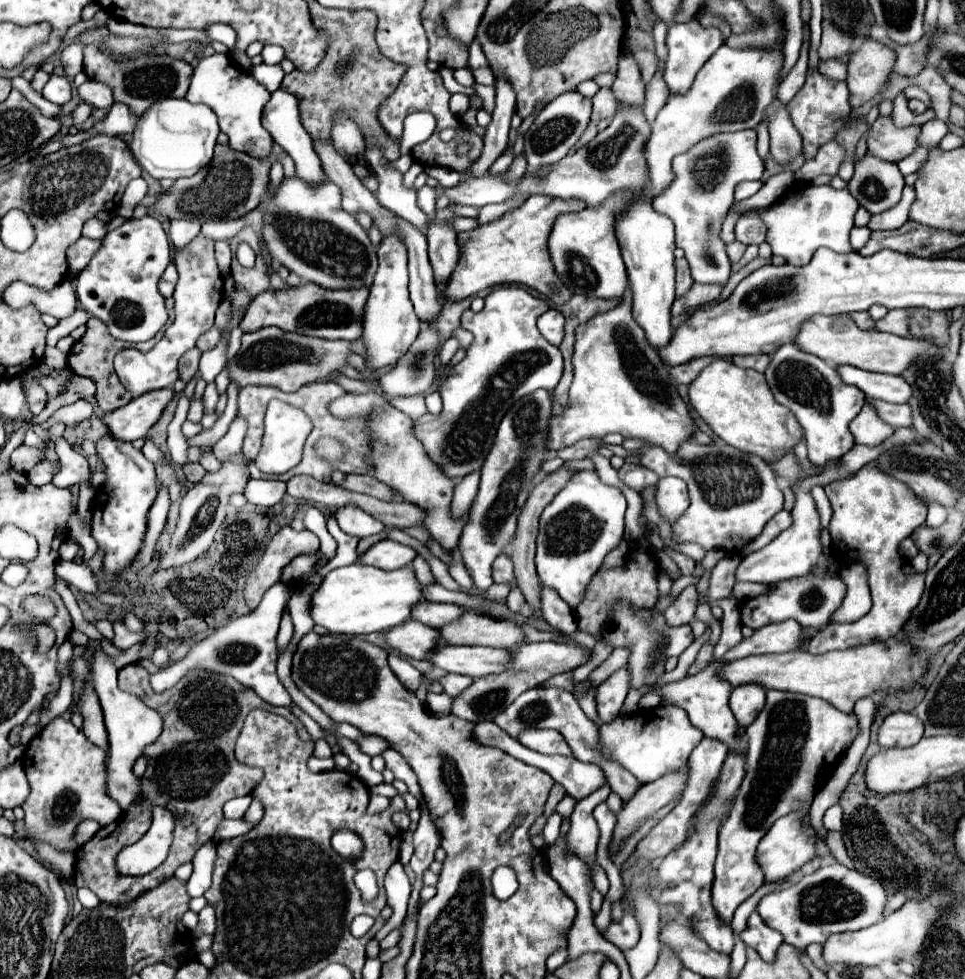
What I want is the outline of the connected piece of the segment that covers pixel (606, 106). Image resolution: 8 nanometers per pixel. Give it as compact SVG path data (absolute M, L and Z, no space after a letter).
M601 87L601 89L597 91L597 95L593 97L593 115L591 115L591 123L589 123L585 135L579 139L577 147L583 147L585 141L589 143L589 139L593 139L593 137L597 135L597 129L595 129L597 123L599 123L601 119L605 119L605 117L613 117L615 111L617 111L617 105L619 105L619 101L615 99L611 87Z

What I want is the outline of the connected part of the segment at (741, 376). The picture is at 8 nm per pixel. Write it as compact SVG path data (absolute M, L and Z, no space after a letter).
M725 359L709 363L689 385L689 403L717 437L741 451L763 457L767 463L793 449L803 435L795 415L773 399L763 373L741 369Z

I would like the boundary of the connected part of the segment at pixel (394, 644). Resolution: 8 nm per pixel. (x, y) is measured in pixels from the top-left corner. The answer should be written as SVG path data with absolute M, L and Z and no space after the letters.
M407 619L405 623L385 631L385 639L391 649L413 659L423 659L429 655L429 651L433 651L433 647L445 645L441 639L437 639L437 629L415 623L413 619Z

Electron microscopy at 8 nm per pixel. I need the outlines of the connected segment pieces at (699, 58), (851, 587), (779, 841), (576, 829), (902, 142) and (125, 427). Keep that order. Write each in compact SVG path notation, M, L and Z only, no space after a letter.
M687 21L687 23L673 23L667 33L667 63L665 63L665 83L673 95L685 95L697 75L697 71L705 65L705 61L723 45L723 35L715 27L703 27L699 21Z
M855 561L839 571L839 577L847 585L847 595L843 599L843 605L833 615L833 621L847 623L857 621L863 617L871 607L871 595L867 585L867 567L861 561Z
M793 813L777 819L757 845L757 863L765 875L765 883L785 879L787 875L801 869L813 857L815 857L815 851L813 847L809 847L809 839L805 839L805 831L801 831L801 823L797 823L797 815Z
M609 785L599 787L593 791L589 797L581 799L575 805L575 811L571 815L571 829L569 829L569 849L577 851L577 855L583 855L583 859L591 865L595 859L595 849L597 849L597 839L599 839L599 829L593 819L593 809L607 799L611 793Z
M879 115L867 137L867 155L885 161L901 161L919 147L919 133L921 125L897 127L891 115Z
M171 389L147 391L135 397L131 403L103 415L103 423L109 433L119 441L135 441L147 435L149 427L161 417L165 405L171 401Z

